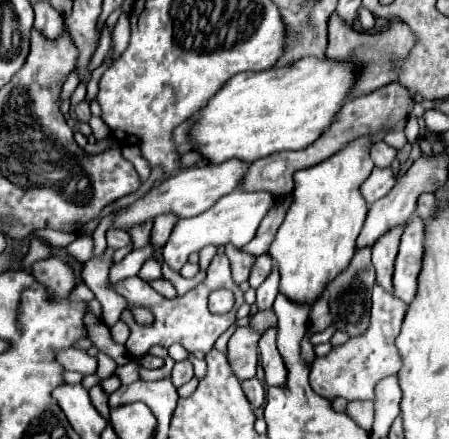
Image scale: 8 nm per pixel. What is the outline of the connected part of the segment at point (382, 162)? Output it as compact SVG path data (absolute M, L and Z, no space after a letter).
M378 142L378 144L374 144L374 146L372 146L370 156L372 156L372 160L374 160L374 164L376 164L376 166L386 168L386 166L390 166L390 164L392 164L392 160L396 158L396 150L394 150L392 146L388 146L386 142Z

